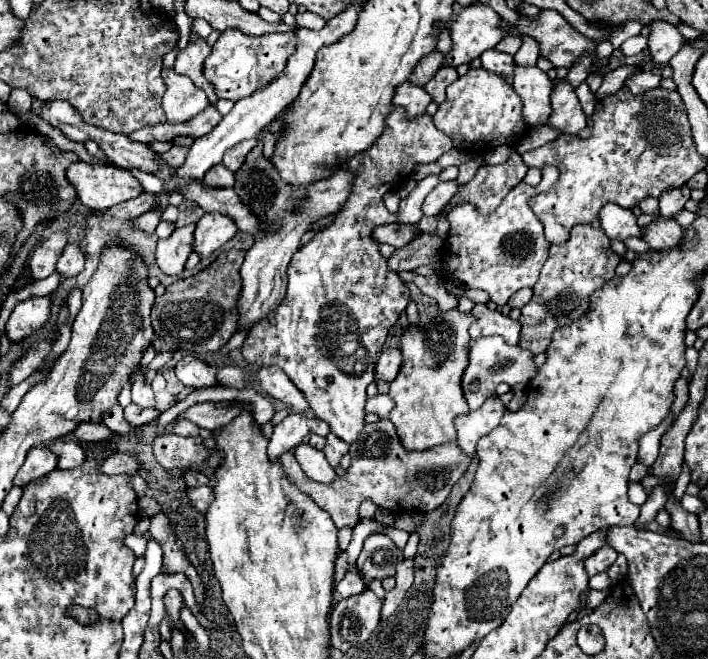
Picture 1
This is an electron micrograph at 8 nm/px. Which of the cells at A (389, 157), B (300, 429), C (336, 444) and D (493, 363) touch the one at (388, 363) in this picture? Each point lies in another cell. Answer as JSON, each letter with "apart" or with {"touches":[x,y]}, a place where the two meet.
{"A":{"touches":[374,366]},"B":"apart","C":"apart","D":"apart"}

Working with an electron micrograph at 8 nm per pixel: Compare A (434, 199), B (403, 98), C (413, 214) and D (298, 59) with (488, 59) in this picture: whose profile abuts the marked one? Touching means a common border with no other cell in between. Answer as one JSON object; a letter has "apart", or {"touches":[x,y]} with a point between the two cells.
{"A":"apart","B":"apart","C":"apart","D":"apart"}

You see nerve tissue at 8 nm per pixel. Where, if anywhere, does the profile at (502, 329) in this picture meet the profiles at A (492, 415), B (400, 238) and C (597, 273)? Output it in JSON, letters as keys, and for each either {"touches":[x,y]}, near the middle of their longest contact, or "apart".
{"A":"apart","B":"apart","C":{"touches":[520,330]}}

